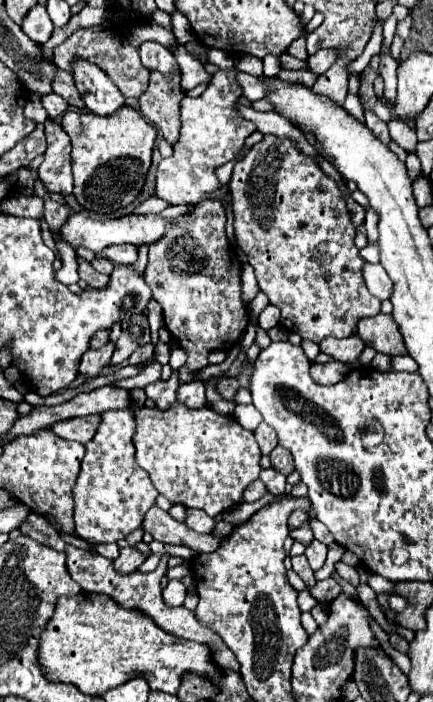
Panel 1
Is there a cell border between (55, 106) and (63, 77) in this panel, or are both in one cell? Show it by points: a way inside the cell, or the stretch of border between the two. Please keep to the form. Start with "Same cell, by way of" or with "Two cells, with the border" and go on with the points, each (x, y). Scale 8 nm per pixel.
Two cells, with the border (53, 92), (55, 92), (57, 95), (60, 95), (65, 101), (67, 101), (67, 103), (69, 103), (69, 105), (71, 106), (71, 109)

